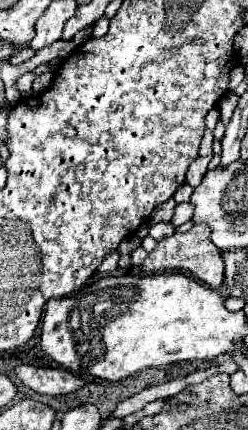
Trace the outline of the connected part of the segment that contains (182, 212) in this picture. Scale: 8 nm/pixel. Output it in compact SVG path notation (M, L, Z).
M183 202L183 204L177 204L177 210L175 210L175 216L173 216L173 224L175 226L181 226L183 222L191 220L193 216L193 204L191 202Z

